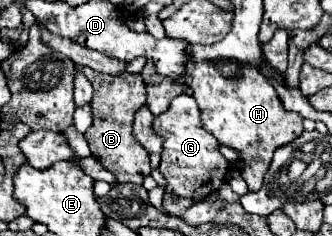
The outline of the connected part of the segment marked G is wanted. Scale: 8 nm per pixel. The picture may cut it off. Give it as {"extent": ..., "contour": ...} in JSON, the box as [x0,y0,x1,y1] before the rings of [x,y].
{"extent":[152,95,230,213],"contour":[[[178,95],[166,113],[154,117],[152,131],[164,137],[160,173],[168,181],[164,195],[164,209],[168,213],[182,213],[182,209],[186,211],[192,203],[202,201],[212,191],[220,189],[220,185],[226,181],[230,165],[218,151],[220,143],[202,129],[200,111],[192,95]]]}

